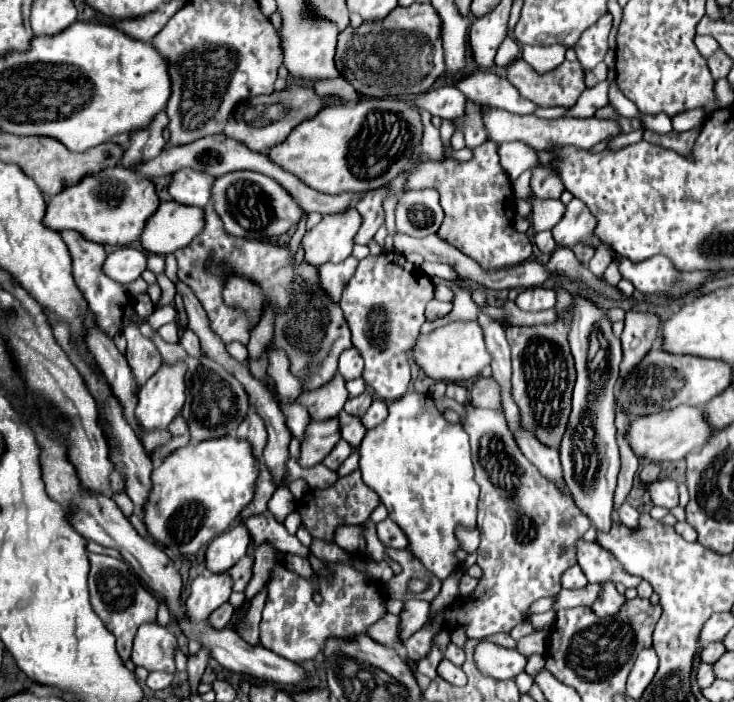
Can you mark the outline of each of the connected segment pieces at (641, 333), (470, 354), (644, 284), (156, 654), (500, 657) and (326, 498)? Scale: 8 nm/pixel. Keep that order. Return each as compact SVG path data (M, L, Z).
M627 312L625 330L621 334L623 344L623 362L621 362L621 380L625 382L637 364L653 348L659 332L659 318L645 312Z
M477 320L451 322L451 324L441 326L425 336L419 336L417 344L413 348L413 356L429 378L443 380L443 382L461 382L461 380L477 378L481 374L481 370L485 366L489 366L493 360L491 354L487 352L483 328Z
M613 250L613 260L619 264L619 272L625 280L639 292L653 296L679 296L709 278L709 272L677 272L665 256L653 256L647 262L631 262Z
M149 622L141 624L135 644L133 644L133 654L131 660L135 666L143 666L149 672L161 670L161 672L175 672L175 636L167 630L167 626L161 626L159 622Z
M482 640L475 649L475 663L482 674L507 680L523 672L527 660L517 650L499 648L492 642Z
M359 470L339 478L333 486L325 490L309 490L297 504L303 526L307 526L313 538L323 538L323 540L333 540L333 532L339 524L363 524L377 506L379 506L379 496L369 486L363 484Z

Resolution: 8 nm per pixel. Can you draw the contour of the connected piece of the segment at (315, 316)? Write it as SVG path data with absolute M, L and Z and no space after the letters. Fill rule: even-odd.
M211 202L205 206L207 224L189 246L175 252L179 272L177 276L195 292L201 306L207 312L211 330L221 338L223 344L233 340L247 344L251 334L251 320L243 308L233 308L223 302L223 288L231 276L241 276L257 284L263 292L263 306L271 308L275 318L281 312L279 334L271 338L271 344L283 352L291 362L291 372L301 378L303 390L313 392L333 380L337 372L337 360L343 350L351 346L351 332L343 318L341 306L323 292L319 282L317 266L309 262L295 262L295 256L287 244L271 244L263 240L251 240L229 236L223 230L219 216L213 212Z

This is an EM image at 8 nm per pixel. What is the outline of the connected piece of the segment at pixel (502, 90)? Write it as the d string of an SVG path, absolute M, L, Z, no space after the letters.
M487 70L467 74L455 86L479 106L493 106L513 114L533 114L537 110L537 104L523 98L507 78L501 78Z

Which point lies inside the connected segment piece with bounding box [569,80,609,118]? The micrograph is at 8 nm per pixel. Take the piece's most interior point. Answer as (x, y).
(593, 98)

